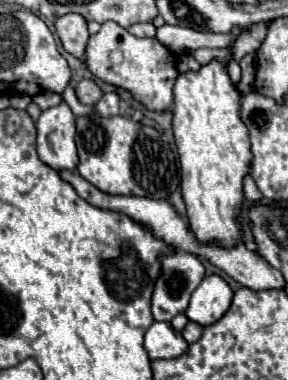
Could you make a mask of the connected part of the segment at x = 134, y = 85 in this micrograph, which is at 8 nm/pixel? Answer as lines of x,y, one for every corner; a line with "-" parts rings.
106,21
102,23
100,31
92,35
88,41
86,65
94,77
98,77
108,85
130,91
132,97
150,111
172,109
174,103
172,89
174,89
174,79
178,77
178,69
172,51
166,49
158,39
138,39
118,23

